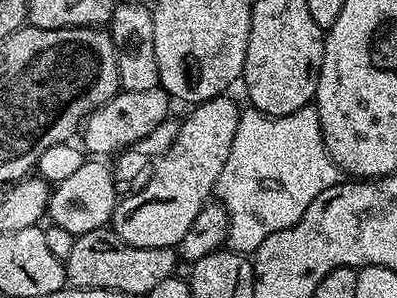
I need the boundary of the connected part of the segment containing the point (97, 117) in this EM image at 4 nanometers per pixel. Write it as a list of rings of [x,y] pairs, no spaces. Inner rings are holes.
[[[161,89],[144,93],[119,90],[117,95],[113,95],[104,105],[97,107],[86,118],[80,131],[81,146],[90,155],[94,154],[91,156],[106,157],[102,155],[109,155],[109,157],[114,157],[131,145],[141,144],[141,139],[148,138],[169,117],[170,106],[172,106],[170,96]]]

